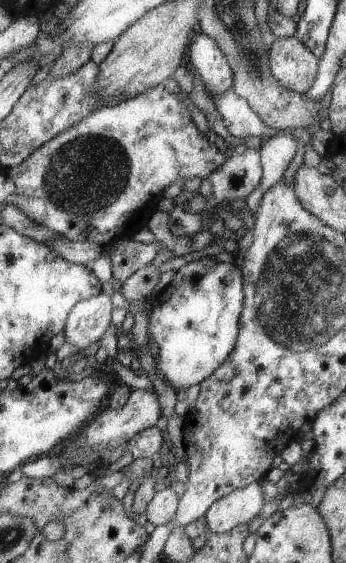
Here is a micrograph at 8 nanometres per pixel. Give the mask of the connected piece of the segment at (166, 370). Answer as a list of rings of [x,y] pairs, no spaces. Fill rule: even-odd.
[[[215,257],[201,258],[192,261],[175,272],[173,281],[162,289],[151,301],[151,315],[149,315],[148,337],[159,347],[159,357],[155,360],[157,375],[171,387],[189,389],[208,379],[233,352],[237,337],[240,335],[240,317],[244,311],[244,277],[241,269],[235,264],[217,263]]]

